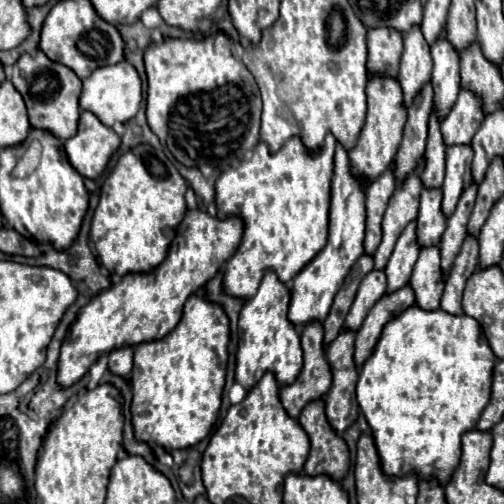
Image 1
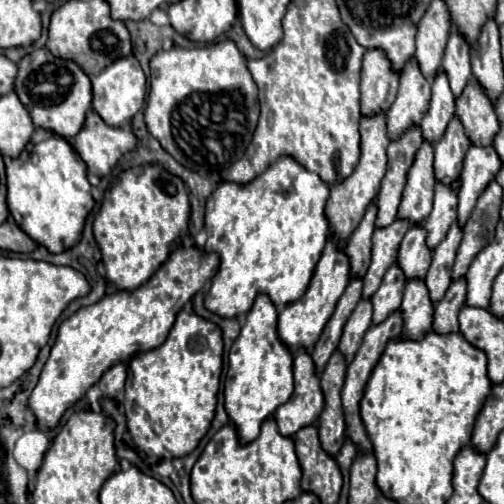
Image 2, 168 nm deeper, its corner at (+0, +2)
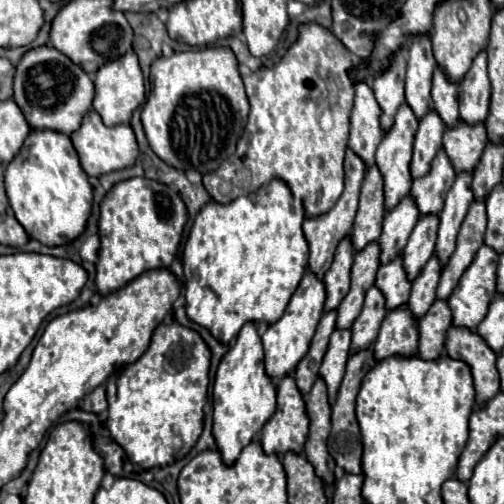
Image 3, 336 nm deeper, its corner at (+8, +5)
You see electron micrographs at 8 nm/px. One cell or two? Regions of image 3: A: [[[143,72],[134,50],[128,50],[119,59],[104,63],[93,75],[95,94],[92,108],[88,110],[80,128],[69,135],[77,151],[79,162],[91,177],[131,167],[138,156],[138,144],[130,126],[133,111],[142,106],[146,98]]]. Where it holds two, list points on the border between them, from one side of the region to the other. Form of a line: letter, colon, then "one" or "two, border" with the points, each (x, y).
A: two, border (93, 107), (93, 110), (107, 126), (121, 123), (129, 124)

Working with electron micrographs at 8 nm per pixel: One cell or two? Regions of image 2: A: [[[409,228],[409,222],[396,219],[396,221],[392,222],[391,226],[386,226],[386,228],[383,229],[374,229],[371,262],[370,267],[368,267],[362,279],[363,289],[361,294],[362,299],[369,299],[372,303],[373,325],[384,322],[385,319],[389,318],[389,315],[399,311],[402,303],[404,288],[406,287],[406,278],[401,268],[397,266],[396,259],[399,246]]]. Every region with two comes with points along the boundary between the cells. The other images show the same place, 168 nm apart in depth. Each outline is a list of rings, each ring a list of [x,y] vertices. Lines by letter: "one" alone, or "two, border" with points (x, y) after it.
A: two, border (395, 263), (383, 274), (379, 286), (369, 299)

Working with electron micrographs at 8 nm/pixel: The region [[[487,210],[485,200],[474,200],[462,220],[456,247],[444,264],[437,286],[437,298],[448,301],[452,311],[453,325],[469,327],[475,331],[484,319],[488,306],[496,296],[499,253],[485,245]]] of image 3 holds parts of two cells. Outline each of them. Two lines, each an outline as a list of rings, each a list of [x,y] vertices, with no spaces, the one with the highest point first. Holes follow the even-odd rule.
[[[474,200],[462,220],[456,247],[444,264],[437,286],[437,298],[448,300],[460,276],[475,259],[476,252],[485,244],[487,210],[485,200]]]
[[[484,244],[476,252],[475,259],[464,270],[460,280],[458,280],[458,284],[456,284],[447,300],[448,306],[452,311],[453,325],[469,327],[472,331],[478,328],[478,324],[484,319],[488,311],[488,306],[494,296],[496,296],[498,261],[499,253],[494,251],[492,247],[488,247],[488,245]]]

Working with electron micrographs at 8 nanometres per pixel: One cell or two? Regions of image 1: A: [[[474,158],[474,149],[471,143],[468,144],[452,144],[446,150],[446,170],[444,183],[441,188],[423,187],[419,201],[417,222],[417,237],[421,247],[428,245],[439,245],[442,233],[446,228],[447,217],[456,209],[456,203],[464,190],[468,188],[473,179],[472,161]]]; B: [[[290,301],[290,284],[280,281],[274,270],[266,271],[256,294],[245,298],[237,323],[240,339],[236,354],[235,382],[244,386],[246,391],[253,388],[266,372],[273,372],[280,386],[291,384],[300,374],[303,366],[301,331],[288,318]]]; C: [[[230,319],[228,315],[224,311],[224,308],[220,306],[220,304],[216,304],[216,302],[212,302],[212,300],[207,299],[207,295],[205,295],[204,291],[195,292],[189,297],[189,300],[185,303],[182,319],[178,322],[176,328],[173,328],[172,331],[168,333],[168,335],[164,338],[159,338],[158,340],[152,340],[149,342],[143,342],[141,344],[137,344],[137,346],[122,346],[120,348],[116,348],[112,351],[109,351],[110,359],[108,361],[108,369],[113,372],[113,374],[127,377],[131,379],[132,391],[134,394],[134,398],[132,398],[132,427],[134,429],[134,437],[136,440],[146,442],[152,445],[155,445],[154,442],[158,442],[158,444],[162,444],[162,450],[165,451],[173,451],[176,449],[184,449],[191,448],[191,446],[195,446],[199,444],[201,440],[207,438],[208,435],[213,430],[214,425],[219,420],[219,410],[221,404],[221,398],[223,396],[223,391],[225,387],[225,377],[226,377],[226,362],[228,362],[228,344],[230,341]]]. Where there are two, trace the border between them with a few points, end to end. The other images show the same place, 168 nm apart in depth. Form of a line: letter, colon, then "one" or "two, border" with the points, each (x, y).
A: two, border (441, 188), (441, 208), (447, 216)
B: one
C: two, border (133, 347), (132, 362), (130, 377)

